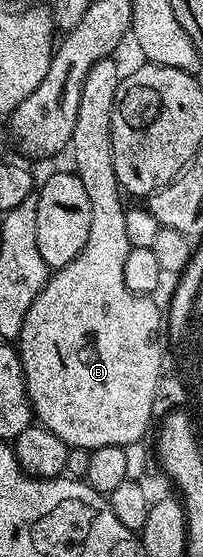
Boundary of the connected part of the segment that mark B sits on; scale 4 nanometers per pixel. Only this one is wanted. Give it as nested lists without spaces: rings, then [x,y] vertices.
[[[107,58],[96,62],[92,70],[88,70],[88,78],[84,78],[84,90],[80,90],[80,110],[76,110],[76,127],[72,130],[72,138],[68,145],[68,153],[74,159],[73,171],[77,172],[80,182],[84,182],[84,190],[88,193],[88,202],[92,202],[92,227],[88,230],[88,242],[72,262],[63,268],[55,268],[49,273],[46,285],[36,294],[32,306],[28,306],[28,314],[24,318],[24,326],[20,330],[16,347],[18,357],[24,370],[26,379],[26,396],[30,399],[30,407],[37,423],[43,428],[52,430],[56,438],[63,440],[71,448],[89,448],[91,450],[100,446],[125,446],[143,439],[146,427],[150,424],[150,415],[154,412],[154,399],[158,396],[158,379],[162,376],[162,348],[164,352],[164,312],[158,308],[149,295],[139,294],[128,290],[124,282],[124,262],[130,253],[128,233],[124,227],[124,214],[127,205],[122,204],[124,193],[118,186],[114,159],[112,158],[112,110],[116,102],[116,90],[120,79],[117,59]]]

